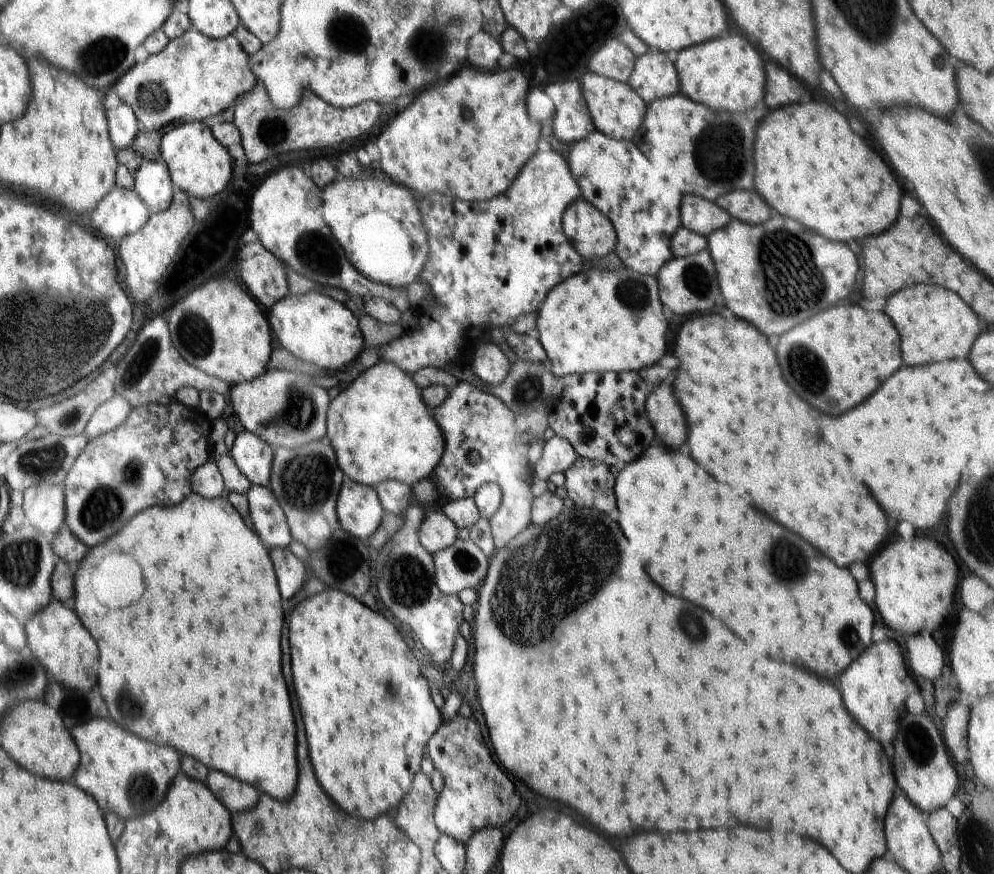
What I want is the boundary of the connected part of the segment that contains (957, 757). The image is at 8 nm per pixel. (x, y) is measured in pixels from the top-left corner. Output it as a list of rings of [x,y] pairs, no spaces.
[[[952,704],[943,720],[943,739],[953,758],[958,764],[966,764],[969,760],[969,744],[967,739],[967,726],[969,721],[969,706]]]

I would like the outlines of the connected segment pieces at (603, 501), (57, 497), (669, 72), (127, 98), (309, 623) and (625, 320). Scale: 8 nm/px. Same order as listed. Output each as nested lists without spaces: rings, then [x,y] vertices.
[[[578,457],[576,462],[568,468],[567,471],[563,472],[564,478],[566,479],[564,483],[564,488],[566,488],[566,492],[572,502],[574,502],[576,507],[586,507],[587,509],[596,509],[600,511],[602,514],[608,514],[608,516],[612,516],[612,520],[618,520],[618,508],[617,506],[617,498],[614,494],[615,487],[615,477],[612,475],[612,472],[609,469],[609,466],[604,463],[599,463],[593,460],[588,460],[587,458]]]
[[[58,485],[30,487],[23,492],[25,520],[39,531],[56,534],[65,524],[64,488]]]
[[[648,51],[637,57],[627,83],[646,104],[674,96],[680,88],[674,63],[660,51]]]
[[[192,25],[182,36],[169,40],[162,52],[133,67],[114,90],[134,111],[139,130],[156,132],[170,122],[203,121],[223,113],[257,82],[249,67],[249,56],[234,35],[211,39]]]
[[[330,587],[298,604],[290,612],[288,624],[292,684],[320,786],[350,816],[374,820],[380,814],[393,813],[411,789],[414,775],[421,770],[424,746],[444,722],[418,668],[422,655],[408,652],[398,630],[380,612],[372,612],[352,596]]]
[[[584,266],[582,271],[548,291],[537,312],[536,328],[540,333],[540,344],[549,358],[551,372],[556,378],[589,372],[638,372],[655,365],[666,355],[666,329],[669,322],[666,316],[669,314],[658,296],[656,277],[631,271],[625,266],[616,271]]]

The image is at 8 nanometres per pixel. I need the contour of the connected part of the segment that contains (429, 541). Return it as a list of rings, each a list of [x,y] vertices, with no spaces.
[[[431,512],[422,521],[418,538],[422,548],[433,555],[454,544],[458,538],[458,529],[444,512]]]

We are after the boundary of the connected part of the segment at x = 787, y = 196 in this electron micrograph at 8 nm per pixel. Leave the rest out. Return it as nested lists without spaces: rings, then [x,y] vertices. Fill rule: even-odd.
[[[792,104],[784,110],[778,108],[770,112],[756,132],[753,188],[771,209],[781,215],[790,216],[820,236],[836,242],[848,242],[880,234],[898,218],[902,188],[884,164],[886,162],[880,158],[880,154],[872,150],[860,136],[856,136],[846,118],[832,110],[830,104]]]

